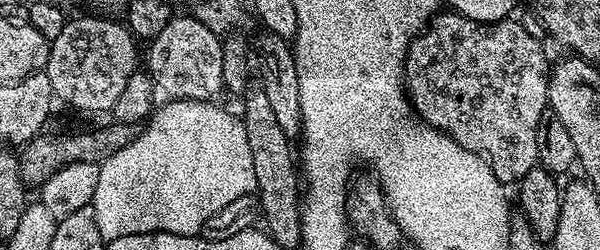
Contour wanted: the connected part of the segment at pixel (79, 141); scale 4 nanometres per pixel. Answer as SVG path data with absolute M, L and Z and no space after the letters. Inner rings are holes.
M110 121L107 127L98 127L95 131L78 131L75 135L46 135L39 133L33 135L27 143L21 144L17 152L18 164L20 165L20 177L26 182L27 188L36 189L58 167L68 163L96 163L101 164L112 157L112 153L120 153L124 145L132 145L136 141L139 124L120 123Z

